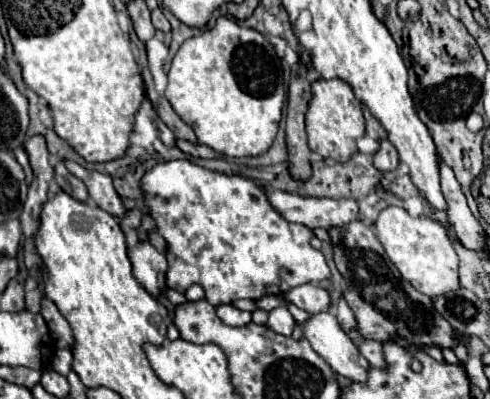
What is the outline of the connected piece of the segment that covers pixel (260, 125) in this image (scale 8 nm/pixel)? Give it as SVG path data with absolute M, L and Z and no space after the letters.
M221 16L215 28L187 40L179 48L169 70L169 86L165 90L165 98L183 118L183 122L193 128L201 144L207 144L209 148L225 156L259 156L271 148L283 112L285 86L281 62L275 54L273 44L261 32L239 26L237 20Z

